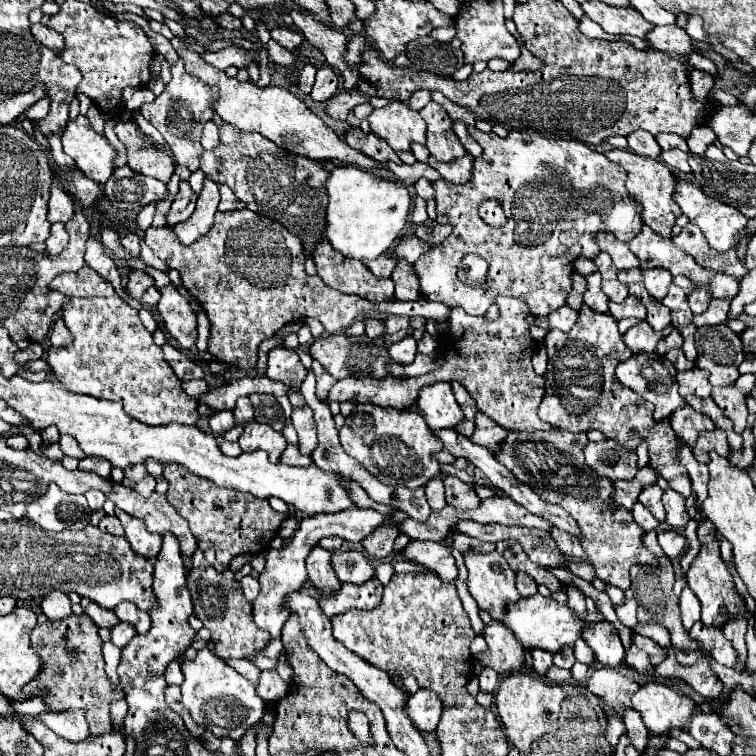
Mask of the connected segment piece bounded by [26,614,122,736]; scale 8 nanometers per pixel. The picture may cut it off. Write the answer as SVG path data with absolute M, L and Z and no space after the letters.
M86 614L70 616L56 622L38 624L32 632L30 644L34 652L42 658L42 674L34 678L34 682L26 684L26 696L38 692L40 688L46 694L40 694L42 702L50 712L68 712L68 710L84 710L86 720L90 724L90 736L98 736L112 730L110 720L110 704L116 702L122 692L118 692L104 672L102 660L102 640L98 636L98 626L86 618Z

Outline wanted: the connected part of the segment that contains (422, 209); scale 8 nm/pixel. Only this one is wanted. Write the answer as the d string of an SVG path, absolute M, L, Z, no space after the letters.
M416 198L416 200L414 200L414 210L412 210L412 220L414 220L416 224L422 224L426 218L428 218L428 216L426 216L426 200Z

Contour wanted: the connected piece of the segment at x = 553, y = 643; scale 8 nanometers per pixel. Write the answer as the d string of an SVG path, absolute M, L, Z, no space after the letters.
M540 594L528 596L528 598L520 598L516 602L508 602L504 616L500 622L504 622L506 628L510 628L514 632L514 636L518 638L518 642L524 646L524 650L532 650L532 648L540 648L546 652L556 652L560 650L560 646L564 644L574 644L580 638L580 632L588 626L594 624L598 620L604 620L604 616L600 612L592 614L588 612L588 622L582 624L570 610L568 606L560 606L556 604L552 598L544 598Z

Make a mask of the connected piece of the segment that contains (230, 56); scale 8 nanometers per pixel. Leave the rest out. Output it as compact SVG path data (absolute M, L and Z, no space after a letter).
M230 46L230 48L224 48L220 52L206 52L202 56L210 66L214 68L220 68L220 70L226 70L228 66L246 66L246 64L252 64L258 60L258 52L256 50L244 50L244 48L236 48L236 46Z

